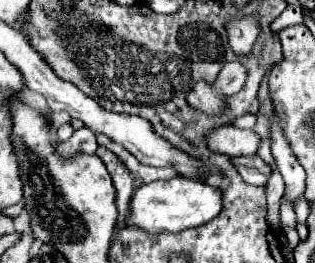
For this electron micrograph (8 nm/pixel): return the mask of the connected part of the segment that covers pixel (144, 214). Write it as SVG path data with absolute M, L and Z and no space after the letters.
M173 177L165 181L153 181L149 185L141 185L135 189L131 199L131 217L127 225L137 225L149 233L161 233L161 231L183 231L189 227L199 227L209 223L219 215L223 209L223 193L207 183L185 179L185 177Z

